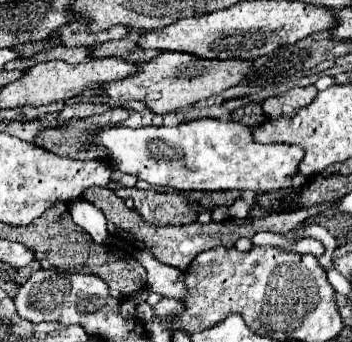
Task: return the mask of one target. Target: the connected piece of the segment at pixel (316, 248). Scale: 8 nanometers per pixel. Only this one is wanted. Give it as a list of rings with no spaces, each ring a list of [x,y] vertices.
[[[300,239],[300,241],[294,245],[294,249],[296,249],[298,253],[312,253],[312,255],[316,255],[316,257],[320,257],[320,255],[324,253],[324,245],[322,245],[318,239]]]

